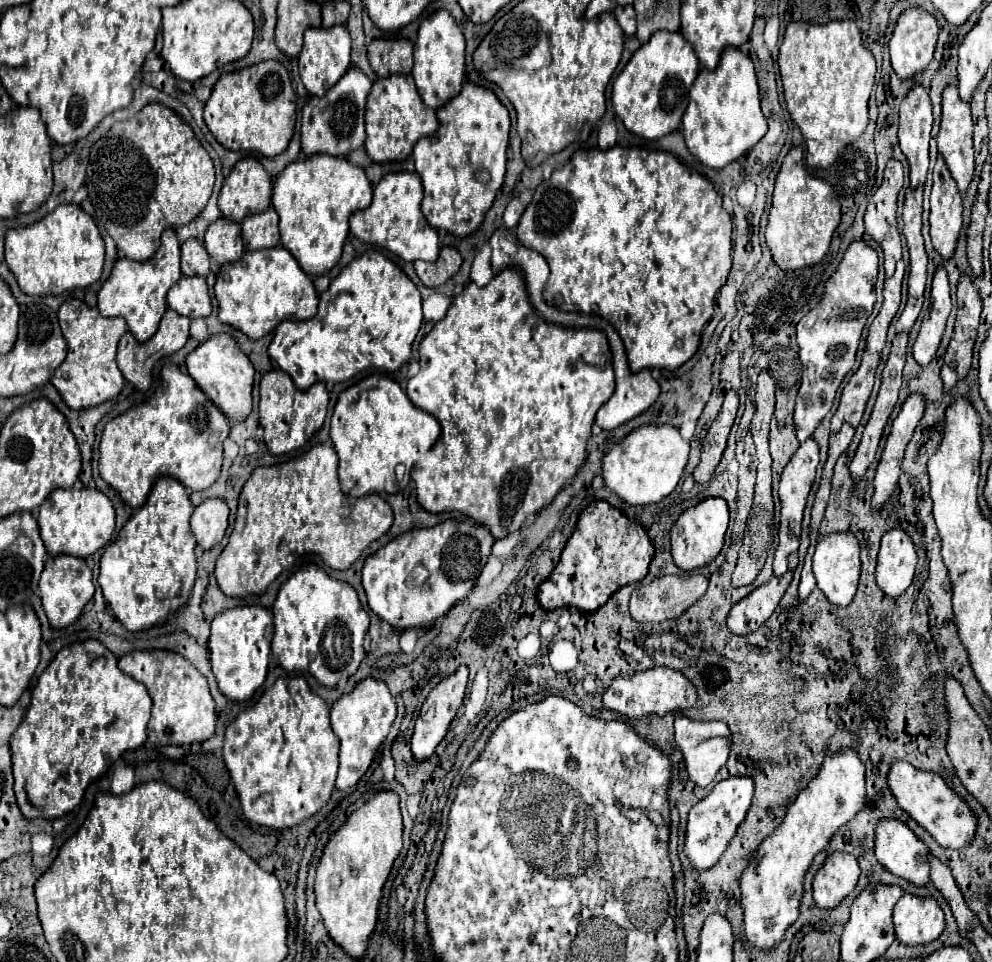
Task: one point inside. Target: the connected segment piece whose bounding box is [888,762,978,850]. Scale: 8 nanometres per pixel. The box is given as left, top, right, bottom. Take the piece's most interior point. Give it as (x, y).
(927, 798)

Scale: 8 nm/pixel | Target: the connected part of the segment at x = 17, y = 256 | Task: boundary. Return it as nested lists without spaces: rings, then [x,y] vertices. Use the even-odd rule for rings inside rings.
[[[60,204],[54,212],[46,214],[38,222],[30,224],[30,226],[12,228],[6,234],[4,244],[6,244],[6,264],[12,270],[12,274],[16,276],[20,290],[30,296],[48,296],[48,294],[62,294],[62,292],[74,290],[74,288],[86,288],[86,286],[94,284],[102,274],[104,240],[98,232],[98,226],[92,220],[92,216],[86,214],[76,204]]]

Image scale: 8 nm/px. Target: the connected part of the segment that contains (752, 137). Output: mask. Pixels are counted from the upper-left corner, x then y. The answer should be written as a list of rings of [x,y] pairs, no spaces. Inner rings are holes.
[[[726,48],[716,70],[700,70],[688,95],[688,108],[682,118],[686,146],[692,156],[710,168],[724,168],[750,152],[768,130],[760,112],[754,64],[740,48]]]

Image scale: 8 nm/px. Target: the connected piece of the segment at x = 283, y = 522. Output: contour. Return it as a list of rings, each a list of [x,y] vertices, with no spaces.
[[[316,444],[312,446],[310,450],[306,450],[302,456],[290,460],[290,462],[284,462],[284,464],[278,464],[278,466],[262,466],[262,468],[256,468],[252,472],[252,476],[248,478],[248,482],[244,484],[242,492],[240,492],[240,502],[238,502],[238,512],[236,512],[236,522],[234,522],[234,530],[230,534],[230,540],[228,540],[228,546],[224,548],[224,552],[220,554],[220,558],[216,560],[216,582],[220,586],[220,590],[226,594],[226,596],[248,596],[248,594],[262,594],[276,578],[278,574],[283,571],[283,566],[289,557],[303,556],[312,554],[318,555],[318,563],[320,558],[323,562],[326,562],[330,568],[336,568],[336,570],[346,570],[350,568],[358,556],[364,552],[364,548],[368,548],[370,542],[378,540],[390,526],[392,526],[392,510],[388,506],[388,502],[384,498],[380,498],[380,494],[368,494],[368,496],[362,496],[360,498],[354,498],[342,494],[340,490],[339,478],[338,478],[338,457],[336,450],[332,444]]]

